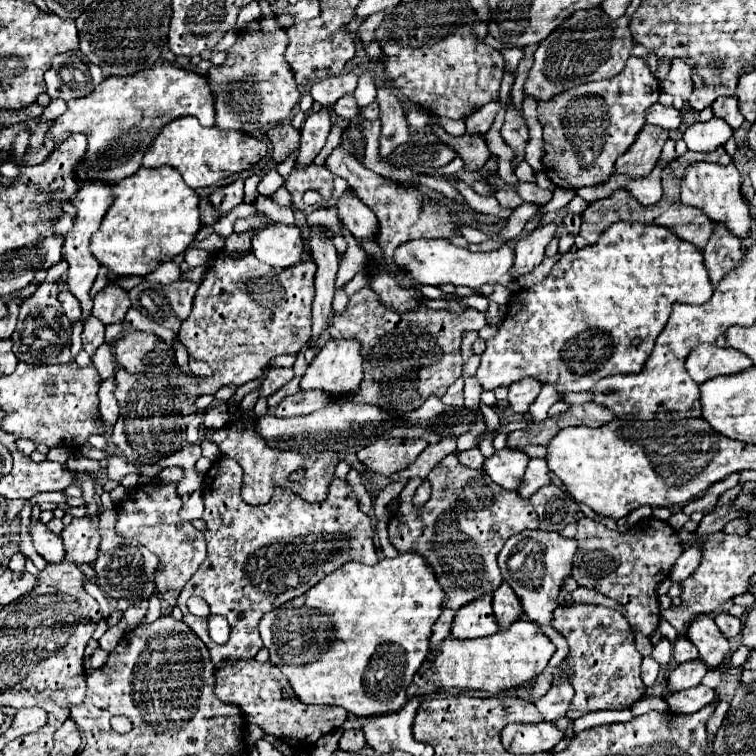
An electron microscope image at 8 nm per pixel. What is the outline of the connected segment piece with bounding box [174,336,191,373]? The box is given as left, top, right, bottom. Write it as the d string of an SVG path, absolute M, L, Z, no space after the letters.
M178 336L175 337L174 348L175 348L176 362L177 362L178 366L180 367L181 371L183 371L185 373L191 373L191 370L190 370L189 364L188 364L187 349L181 343Z

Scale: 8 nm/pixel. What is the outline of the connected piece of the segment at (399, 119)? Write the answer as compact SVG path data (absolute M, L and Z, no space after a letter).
M381 87L377 89L377 103L381 107L381 141L379 141L379 153L385 159L397 145L407 143L411 139L409 127L403 117L401 101L397 99L393 87Z

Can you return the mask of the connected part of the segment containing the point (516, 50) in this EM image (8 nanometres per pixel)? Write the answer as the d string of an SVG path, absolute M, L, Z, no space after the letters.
M507 45L501 53L503 53L503 57L505 57L505 69L507 69L511 75L515 75L517 65L519 65L519 61L521 61L521 57L523 57L523 47Z

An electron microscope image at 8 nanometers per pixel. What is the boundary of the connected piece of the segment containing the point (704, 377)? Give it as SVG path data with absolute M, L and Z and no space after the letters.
M699 345L687 357L687 373L695 383L705 383L717 375L733 375L749 369L753 363L741 351L717 345Z

